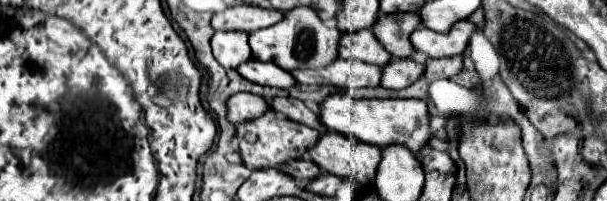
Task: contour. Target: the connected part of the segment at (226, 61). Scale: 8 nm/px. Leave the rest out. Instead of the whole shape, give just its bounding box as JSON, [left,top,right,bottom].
[212,32,252,70]

